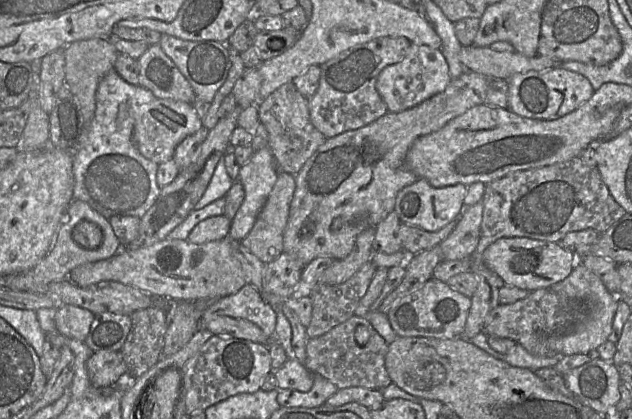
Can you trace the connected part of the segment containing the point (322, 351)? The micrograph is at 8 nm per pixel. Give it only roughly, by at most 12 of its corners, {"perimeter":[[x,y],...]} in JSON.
{"perimeter":[[354,315],[308,340],[304,366],[338,389],[392,383],[388,346]]}

